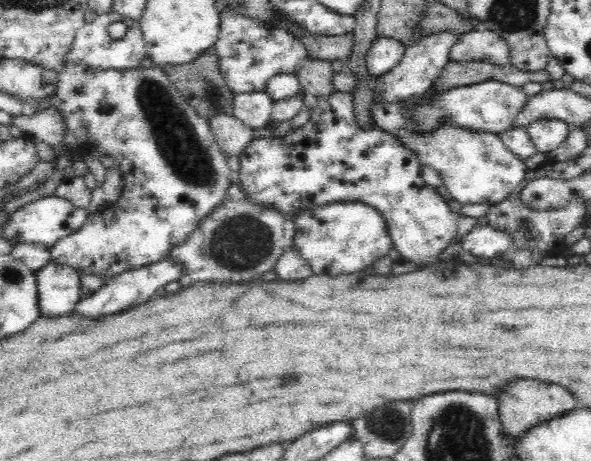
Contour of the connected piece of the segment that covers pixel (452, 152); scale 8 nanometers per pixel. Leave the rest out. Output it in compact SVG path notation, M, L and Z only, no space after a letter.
M447 89L427 91L421 96L413 96L406 101L385 102L374 101L372 104L372 119L376 127L393 134L415 157L419 158L421 166L436 169L442 182L452 195L452 199L461 205L501 203L507 199L521 180L527 169L518 156L511 153L497 134L471 131L444 121L439 128L423 134L417 133L417 120L413 119L413 111L423 101L429 101Z

